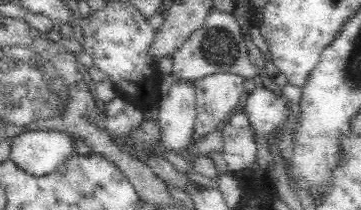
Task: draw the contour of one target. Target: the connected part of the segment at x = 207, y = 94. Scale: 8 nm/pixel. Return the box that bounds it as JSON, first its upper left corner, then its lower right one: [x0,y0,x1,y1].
[187,71,245,148]

